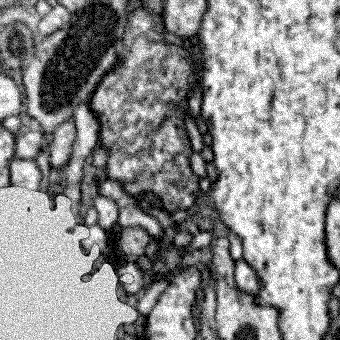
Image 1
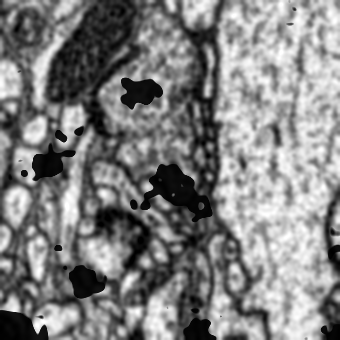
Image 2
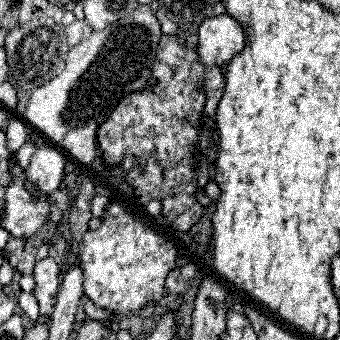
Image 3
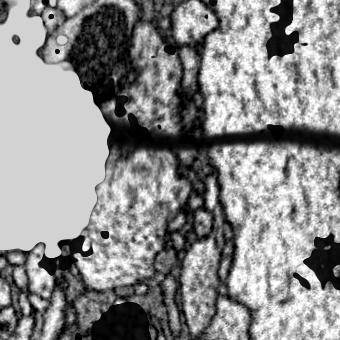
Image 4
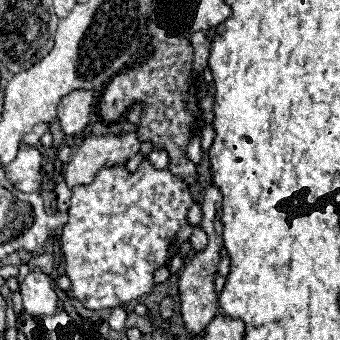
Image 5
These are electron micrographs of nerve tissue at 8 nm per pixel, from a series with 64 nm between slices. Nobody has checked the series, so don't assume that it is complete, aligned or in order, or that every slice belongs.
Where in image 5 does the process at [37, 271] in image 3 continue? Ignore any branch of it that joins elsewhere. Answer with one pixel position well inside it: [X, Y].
[39, 299]

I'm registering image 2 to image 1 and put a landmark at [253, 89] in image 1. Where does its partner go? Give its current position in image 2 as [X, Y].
[262, 90]

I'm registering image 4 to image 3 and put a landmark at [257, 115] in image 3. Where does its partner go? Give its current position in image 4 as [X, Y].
[237, 89]

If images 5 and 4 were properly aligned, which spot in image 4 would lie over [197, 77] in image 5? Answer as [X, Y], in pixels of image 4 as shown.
[186, 95]

